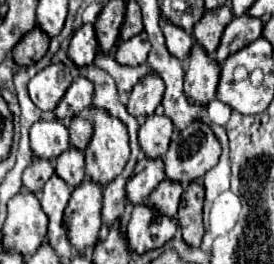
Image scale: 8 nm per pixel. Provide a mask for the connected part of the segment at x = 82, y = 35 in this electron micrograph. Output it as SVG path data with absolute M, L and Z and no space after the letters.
M84 24L82 28L78 28L70 40L70 48L68 48L68 58L74 62L74 66L82 68L86 64L94 62L94 56L98 52L98 42L94 36L94 26Z

